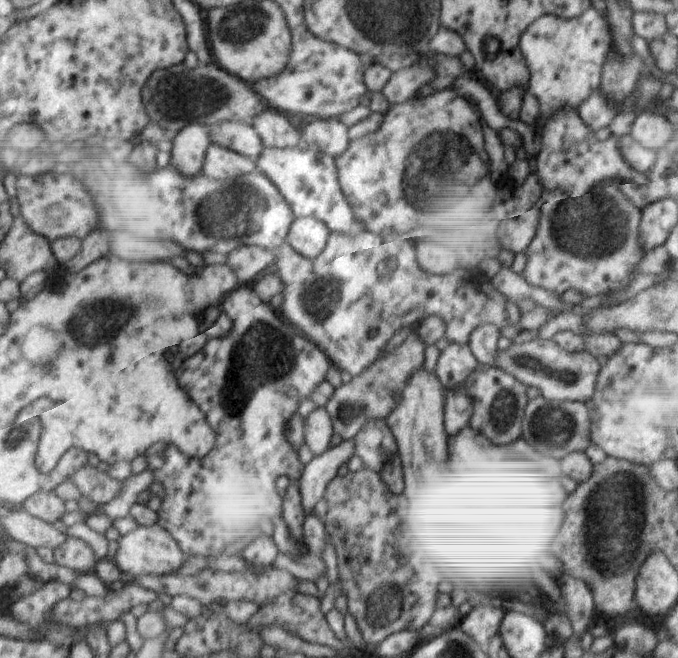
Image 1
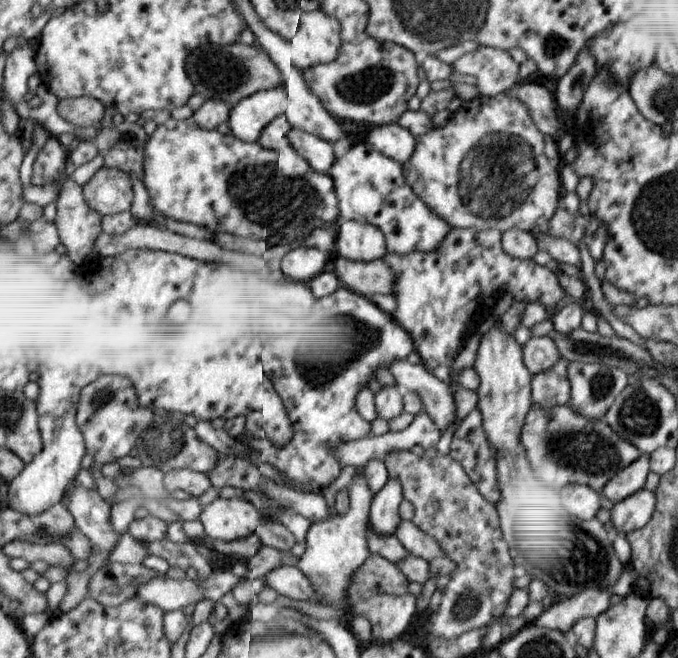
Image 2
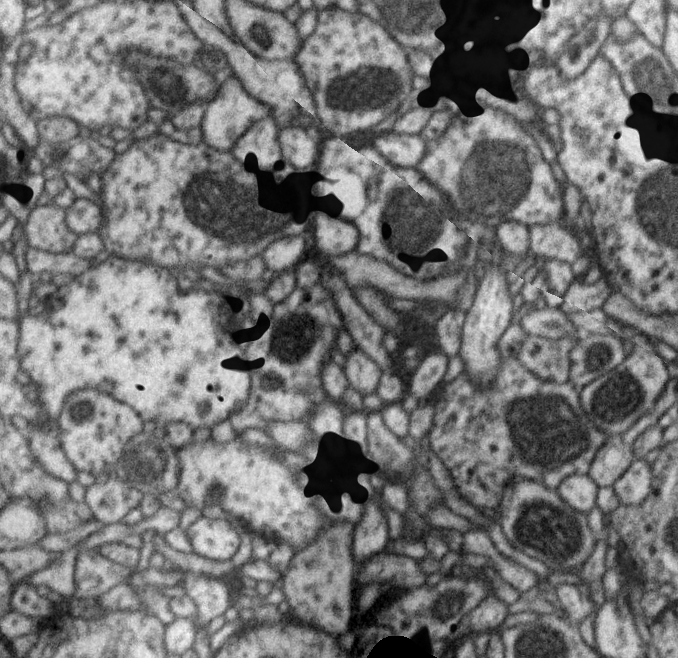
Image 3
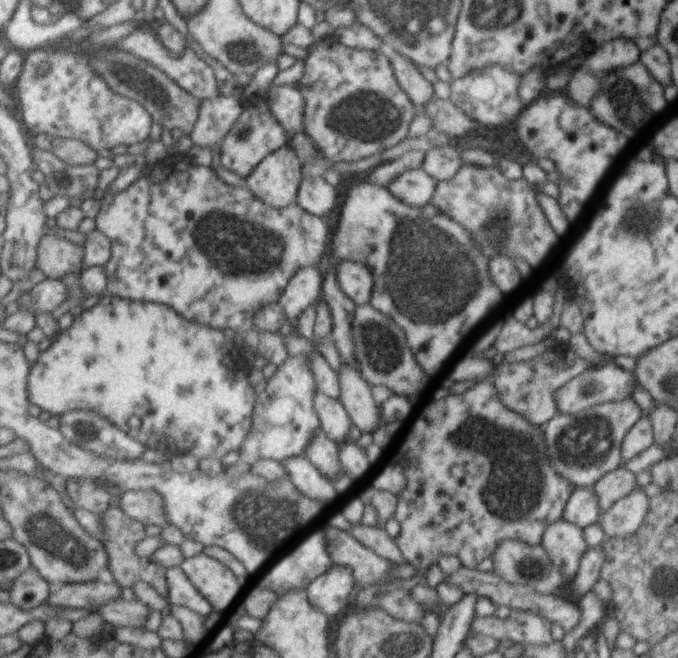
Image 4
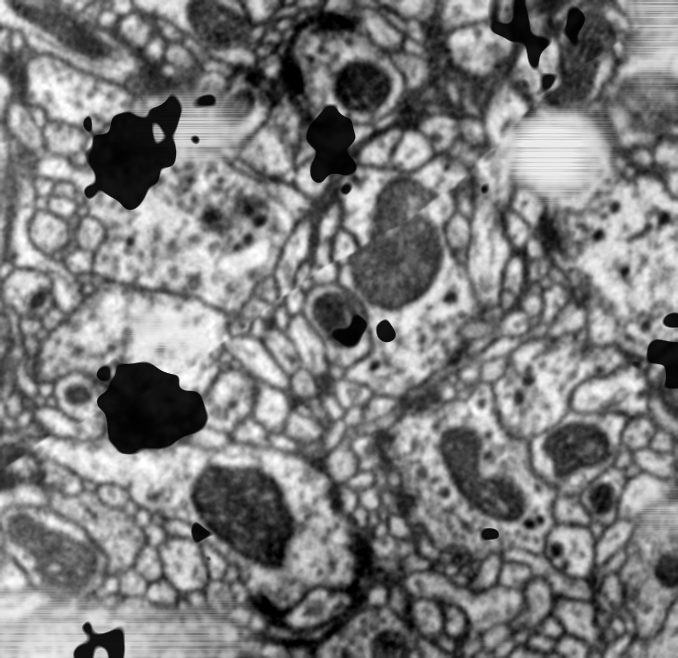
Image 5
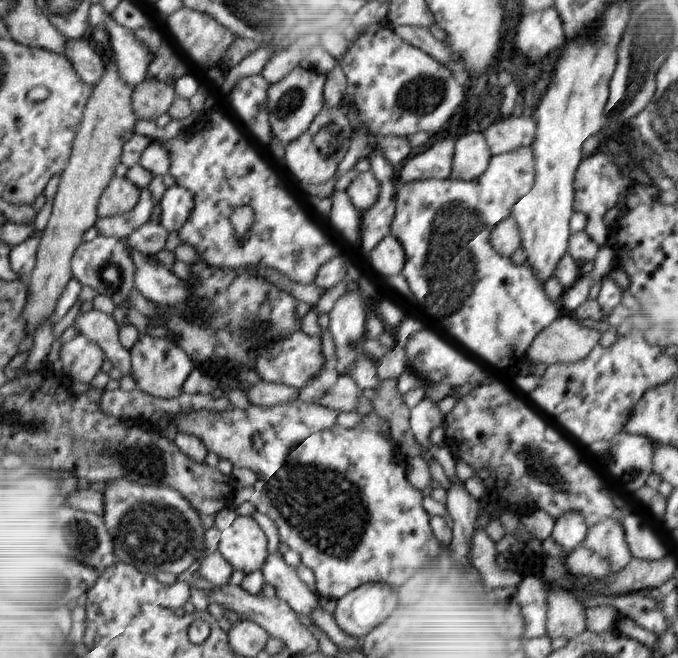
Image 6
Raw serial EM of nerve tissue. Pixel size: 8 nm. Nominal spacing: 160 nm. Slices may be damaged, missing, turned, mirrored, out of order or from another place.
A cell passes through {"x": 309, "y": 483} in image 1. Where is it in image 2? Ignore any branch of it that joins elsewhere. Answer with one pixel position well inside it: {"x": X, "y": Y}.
{"x": 383, "y": 515}

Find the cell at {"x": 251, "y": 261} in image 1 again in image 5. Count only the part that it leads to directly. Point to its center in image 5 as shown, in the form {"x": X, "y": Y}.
{"x": 297, "y": 250}

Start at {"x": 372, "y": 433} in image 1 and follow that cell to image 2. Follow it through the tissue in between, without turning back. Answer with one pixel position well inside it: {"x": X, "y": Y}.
{"x": 436, "y": 396}

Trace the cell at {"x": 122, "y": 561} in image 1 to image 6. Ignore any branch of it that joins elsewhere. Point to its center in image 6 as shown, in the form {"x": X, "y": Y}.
{"x": 241, "y": 542}

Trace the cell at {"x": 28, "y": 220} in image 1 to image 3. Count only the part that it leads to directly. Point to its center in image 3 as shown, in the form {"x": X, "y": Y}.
{"x": 83, "y": 217}

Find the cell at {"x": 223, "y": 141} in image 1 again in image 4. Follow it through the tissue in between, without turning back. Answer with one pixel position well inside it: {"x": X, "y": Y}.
{"x": 315, "y": 196}

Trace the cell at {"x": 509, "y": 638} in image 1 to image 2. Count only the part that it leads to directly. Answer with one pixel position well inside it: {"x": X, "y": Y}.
{"x": 619, "y": 632}

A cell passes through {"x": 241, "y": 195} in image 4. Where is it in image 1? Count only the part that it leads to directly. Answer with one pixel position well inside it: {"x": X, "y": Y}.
{"x": 223, "y": 215}

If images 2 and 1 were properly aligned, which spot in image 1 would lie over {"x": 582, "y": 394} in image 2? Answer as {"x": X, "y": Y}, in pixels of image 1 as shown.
{"x": 504, "y": 401}

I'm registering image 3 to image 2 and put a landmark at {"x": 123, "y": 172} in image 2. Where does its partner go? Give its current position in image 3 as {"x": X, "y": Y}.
{"x": 91, "y": 196}

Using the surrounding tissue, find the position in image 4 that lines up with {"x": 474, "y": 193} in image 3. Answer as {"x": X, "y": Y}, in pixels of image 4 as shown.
{"x": 468, "y": 238}

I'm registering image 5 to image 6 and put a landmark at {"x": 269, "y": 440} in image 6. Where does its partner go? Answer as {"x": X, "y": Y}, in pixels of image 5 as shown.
{"x": 192, "y": 473}

